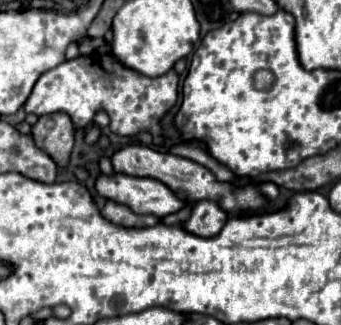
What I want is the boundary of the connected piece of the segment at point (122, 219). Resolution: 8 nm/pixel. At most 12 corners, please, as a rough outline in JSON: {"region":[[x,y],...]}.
{"region":[[110,202],[102,216],[126,228],[158,224],[156,216],[140,216],[122,204]]}

